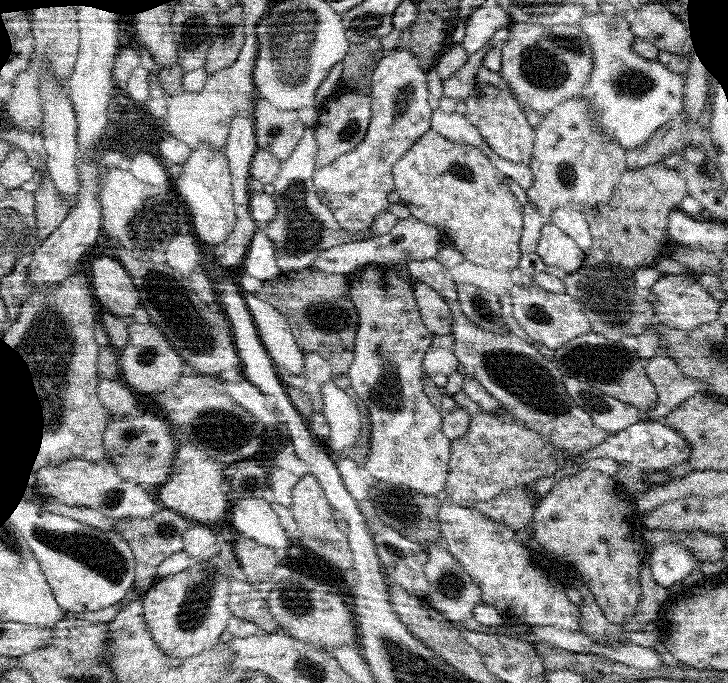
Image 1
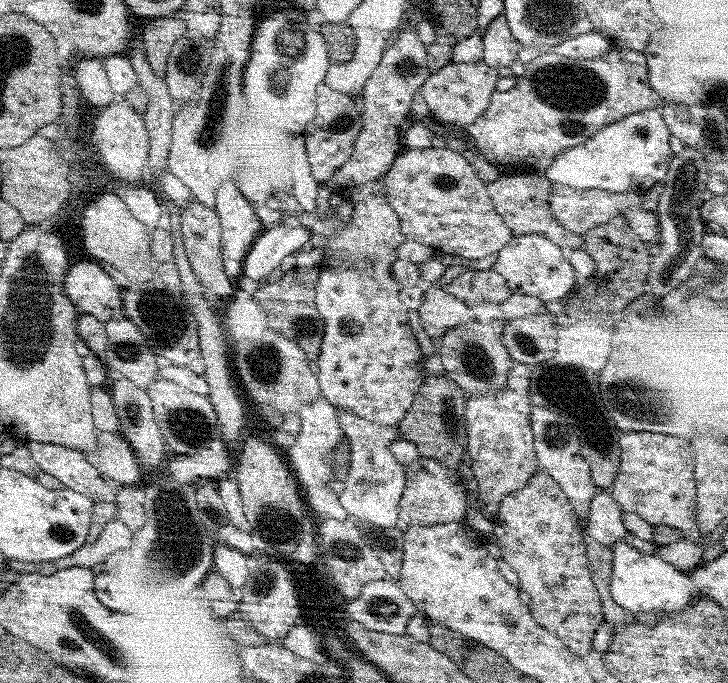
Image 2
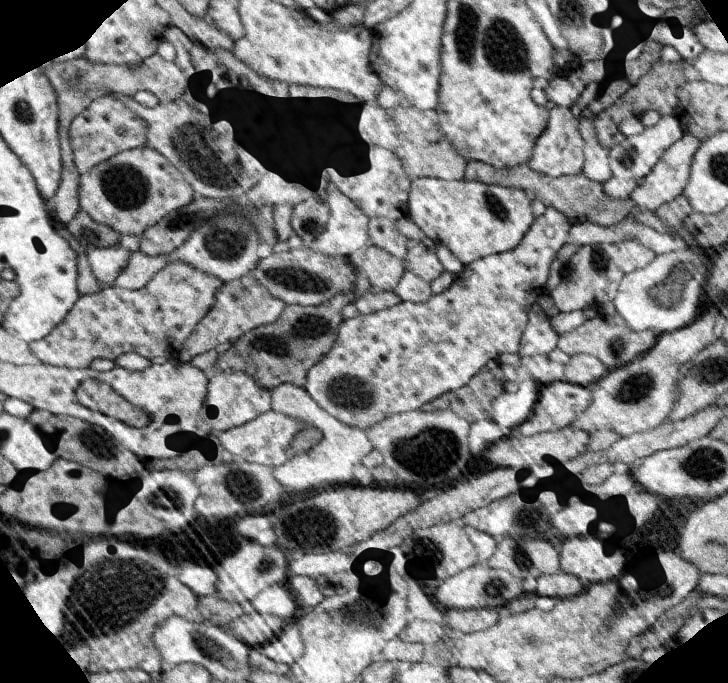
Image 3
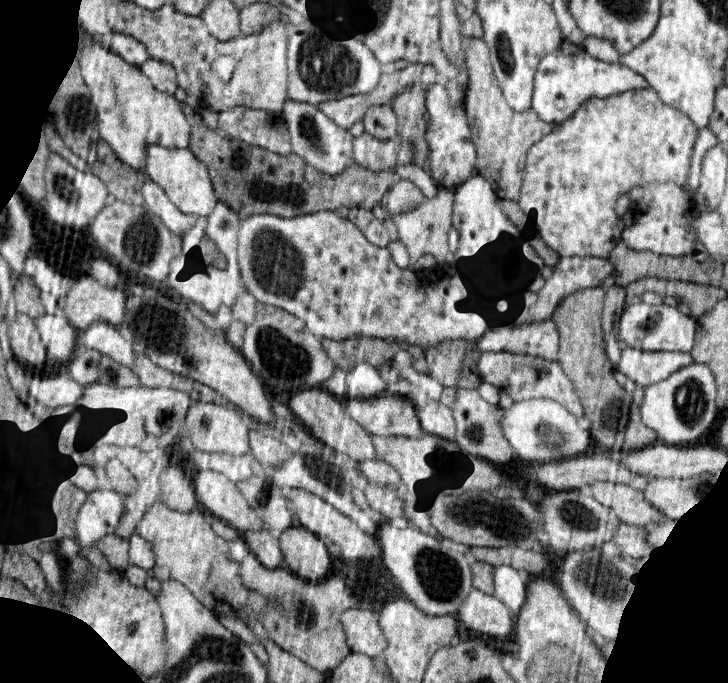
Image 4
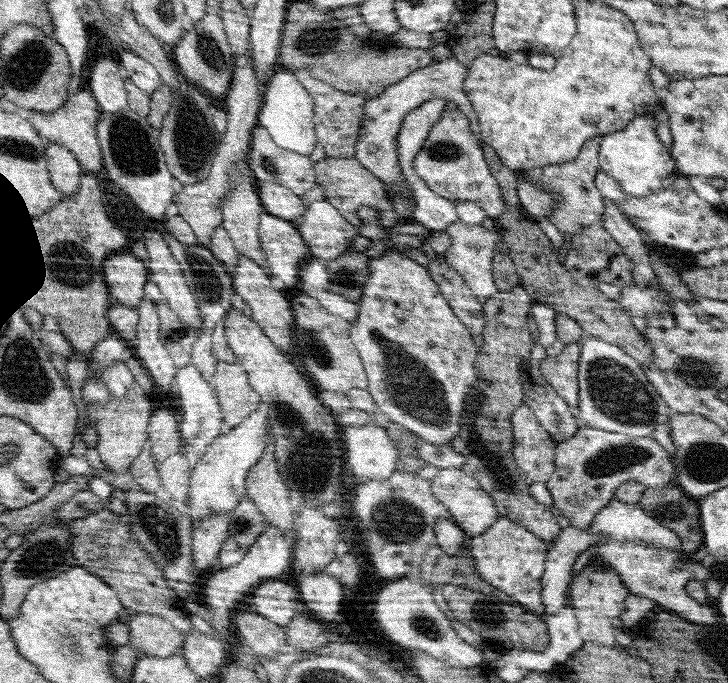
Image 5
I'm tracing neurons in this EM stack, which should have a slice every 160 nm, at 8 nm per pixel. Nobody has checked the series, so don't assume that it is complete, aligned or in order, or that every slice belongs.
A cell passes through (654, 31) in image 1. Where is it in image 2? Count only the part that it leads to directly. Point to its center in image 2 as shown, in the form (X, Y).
(560, 102)

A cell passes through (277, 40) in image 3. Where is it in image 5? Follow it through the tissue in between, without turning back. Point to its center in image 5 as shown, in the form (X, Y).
(679, 219)

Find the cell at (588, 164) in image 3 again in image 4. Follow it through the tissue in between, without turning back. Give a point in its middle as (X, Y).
(614, 302)

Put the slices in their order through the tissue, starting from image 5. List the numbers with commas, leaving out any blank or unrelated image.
5, 4, 3, 2, 1

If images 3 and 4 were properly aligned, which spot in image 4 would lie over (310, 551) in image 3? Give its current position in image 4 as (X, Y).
(129, 337)

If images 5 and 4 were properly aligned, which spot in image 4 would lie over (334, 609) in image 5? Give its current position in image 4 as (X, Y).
(58, 272)

